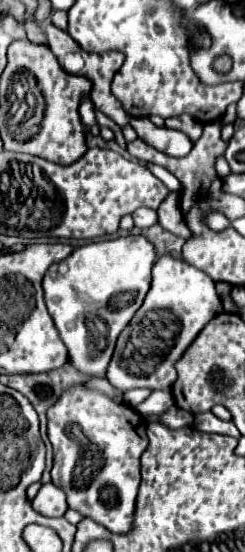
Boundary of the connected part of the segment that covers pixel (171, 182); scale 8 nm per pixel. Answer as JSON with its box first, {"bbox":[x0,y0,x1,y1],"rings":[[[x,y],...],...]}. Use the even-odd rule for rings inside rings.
{"bbox":[146,165,180,193],"rings":[[[146,165],[146,167],[148,167],[170,191],[176,191],[176,193],[180,191],[180,181],[178,181],[170,171],[166,171],[164,167],[158,167],[158,165]]]}

